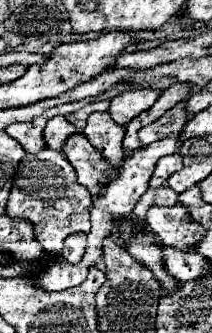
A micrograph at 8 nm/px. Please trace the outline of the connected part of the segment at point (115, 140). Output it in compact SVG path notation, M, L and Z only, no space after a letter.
M107 111L93 113L87 119L87 127L83 129L83 135L89 139L89 143L103 155L103 159L115 169L125 157L123 151L123 135L125 127L117 125Z

